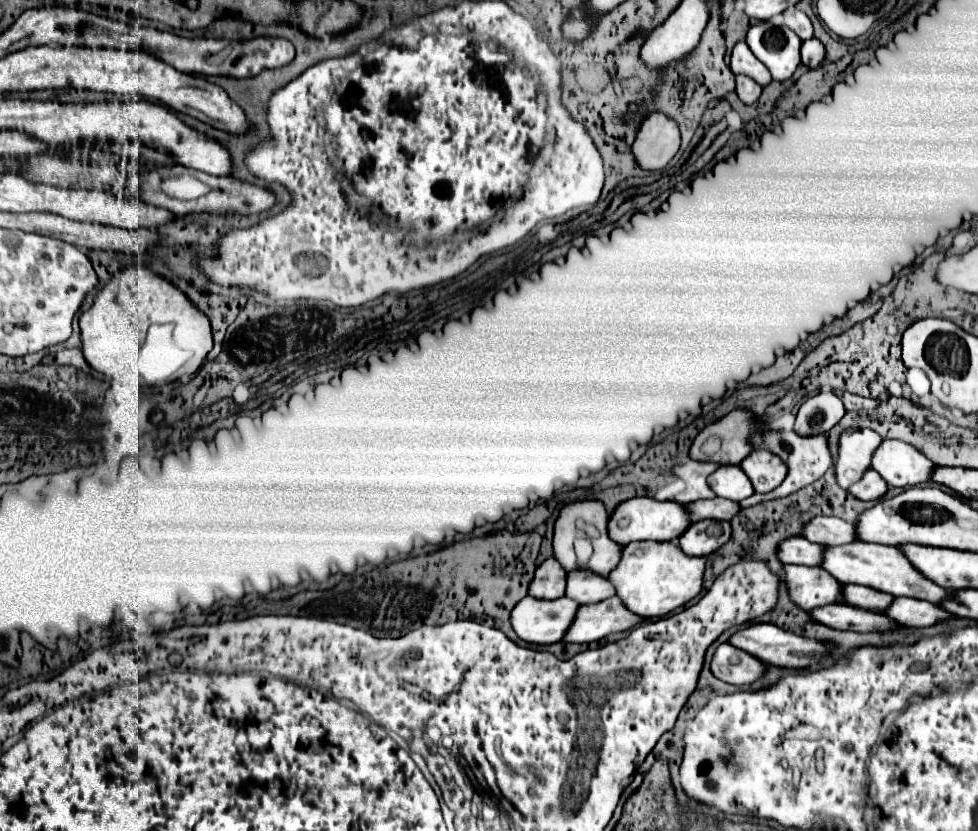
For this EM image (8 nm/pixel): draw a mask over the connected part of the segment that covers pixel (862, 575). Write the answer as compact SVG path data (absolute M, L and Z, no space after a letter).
M853 540L849 544L841 544L841 546L825 546L823 556L821 556L821 568L827 570L841 584L849 584L849 582L861 584L861 586L869 586L869 588L887 592L891 596L909 596L909 598L929 600L933 604L937 604L941 598L947 596L945 588L941 588L935 582L921 576L895 546L871 544L871 542L863 542L863 540Z

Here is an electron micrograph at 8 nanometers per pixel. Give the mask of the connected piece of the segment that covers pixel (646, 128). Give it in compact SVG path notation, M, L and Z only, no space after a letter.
M651 114L633 144L635 160L641 164L641 168L647 170L659 170L669 164L669 160L679 150L681 138L679 128L673 120L665 118L663 114Z

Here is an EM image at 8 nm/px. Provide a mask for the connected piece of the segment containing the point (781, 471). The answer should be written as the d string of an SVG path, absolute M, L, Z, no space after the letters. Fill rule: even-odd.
M751 452L739 466L753 482L753 488L759 494L775 490L787 476L785 464L769 452Z

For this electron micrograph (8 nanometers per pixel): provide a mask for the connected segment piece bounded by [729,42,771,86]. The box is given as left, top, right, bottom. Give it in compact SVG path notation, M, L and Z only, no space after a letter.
M737 42L733 46L733 54L731 54L731 64L729 66L731 66L733 74L751 76L761 86L771 82L769 70L765 68L765 64L761 60L755 58L755 54L749 50L749 46L745 42Z

